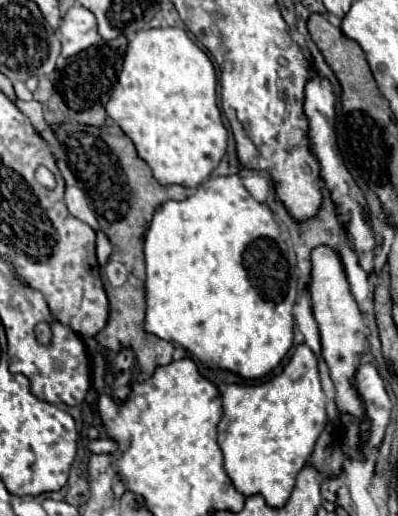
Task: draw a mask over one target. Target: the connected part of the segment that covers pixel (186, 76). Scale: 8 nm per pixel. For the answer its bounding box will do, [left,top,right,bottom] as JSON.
[105,28,227,188]

